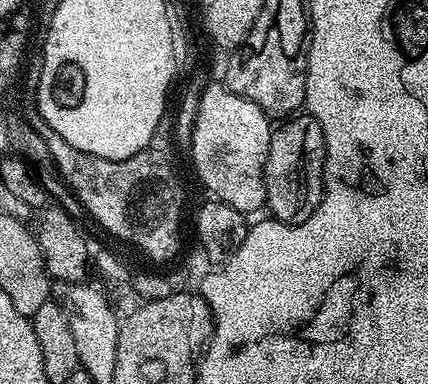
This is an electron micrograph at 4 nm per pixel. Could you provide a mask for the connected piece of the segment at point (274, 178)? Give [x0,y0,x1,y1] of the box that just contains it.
[263,115,325,225]

